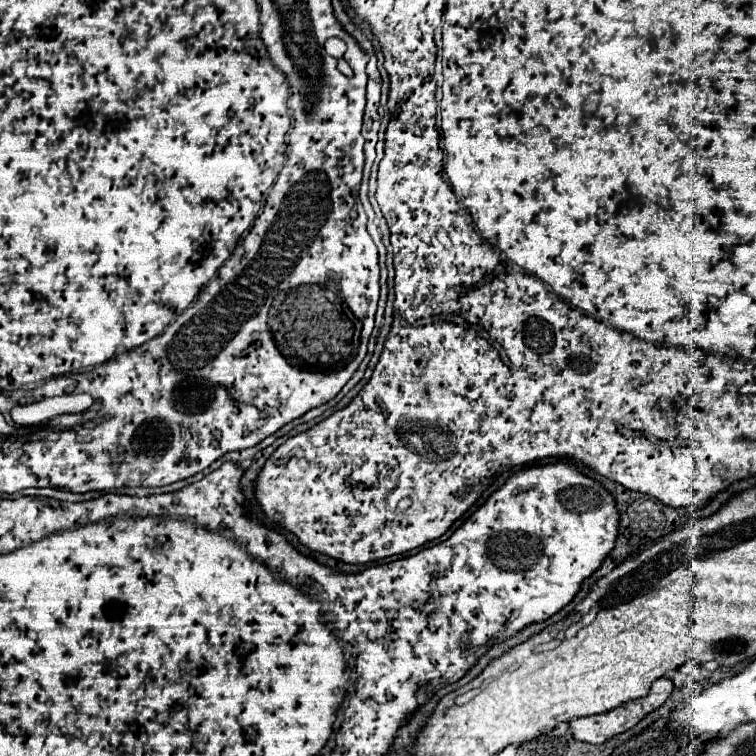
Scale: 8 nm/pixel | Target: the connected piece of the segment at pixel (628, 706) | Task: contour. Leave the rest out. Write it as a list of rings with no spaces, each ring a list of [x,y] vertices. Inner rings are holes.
[[[657,678],[647,696],[637,698],[603,714],[573,718],[571,732],[577,740],[601,744],[625,730],[634,727],[643,716],[657,710],[671,694],[673,682],[669,678]]]

